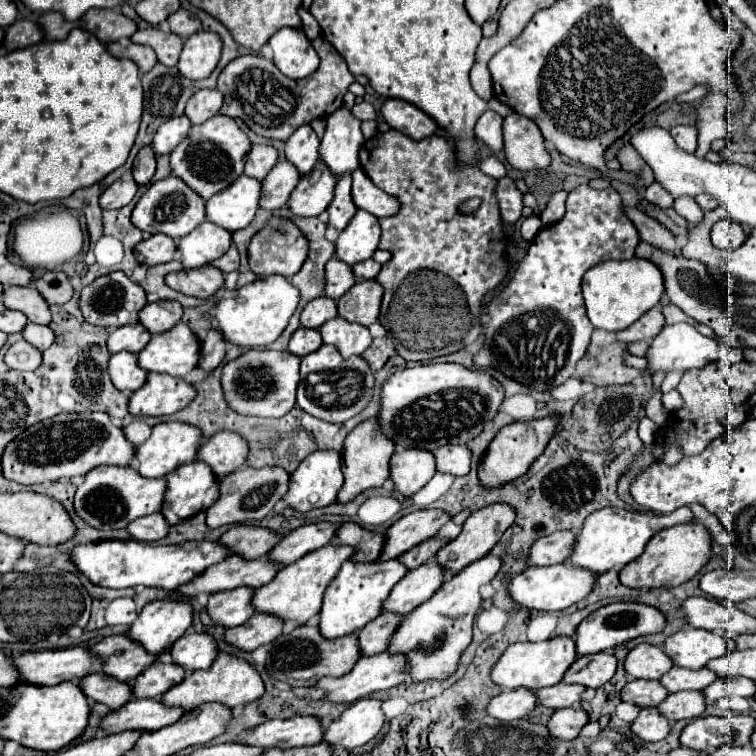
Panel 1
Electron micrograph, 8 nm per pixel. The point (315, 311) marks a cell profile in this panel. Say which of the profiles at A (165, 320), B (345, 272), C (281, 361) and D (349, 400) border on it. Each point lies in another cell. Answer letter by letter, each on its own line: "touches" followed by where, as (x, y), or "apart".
A: apart
B: touches (329, 297)
C: apart
D: apart

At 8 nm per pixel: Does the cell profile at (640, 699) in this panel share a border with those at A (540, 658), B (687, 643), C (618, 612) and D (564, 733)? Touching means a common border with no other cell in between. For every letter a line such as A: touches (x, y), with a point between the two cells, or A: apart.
A: apart
B: apart
C: apart
D: apart

